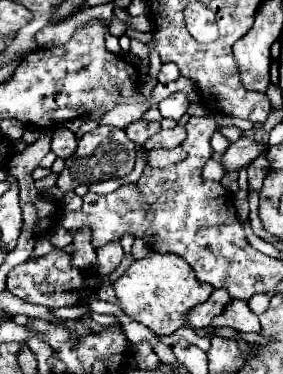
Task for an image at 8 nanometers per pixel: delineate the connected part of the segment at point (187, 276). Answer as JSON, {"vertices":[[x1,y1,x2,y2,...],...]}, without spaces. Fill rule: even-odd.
{"vertices":[[150,251,142,261,134,261,128,271,112,283,122,309,134,321,146,325,150,331,158,335,170,335,176,329,186,325,188,311,208,299,214,287,202,285,192,267,174,253,156,253]]}

